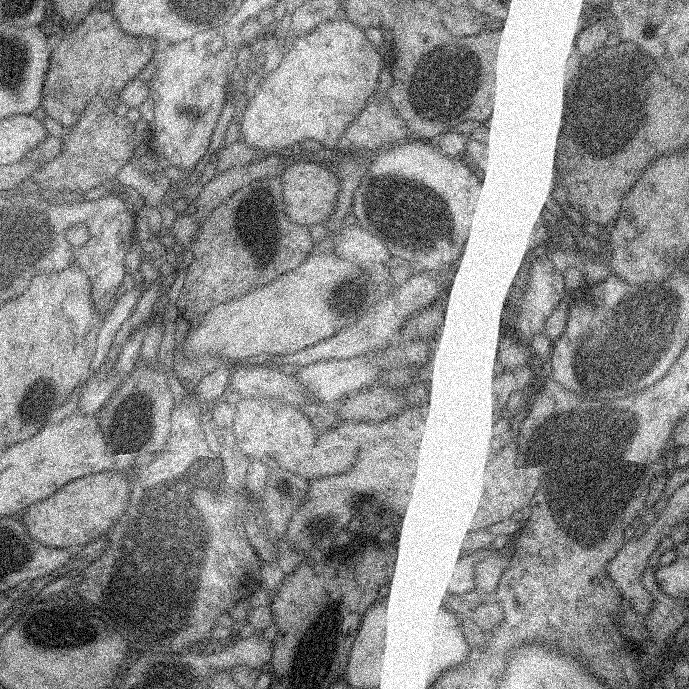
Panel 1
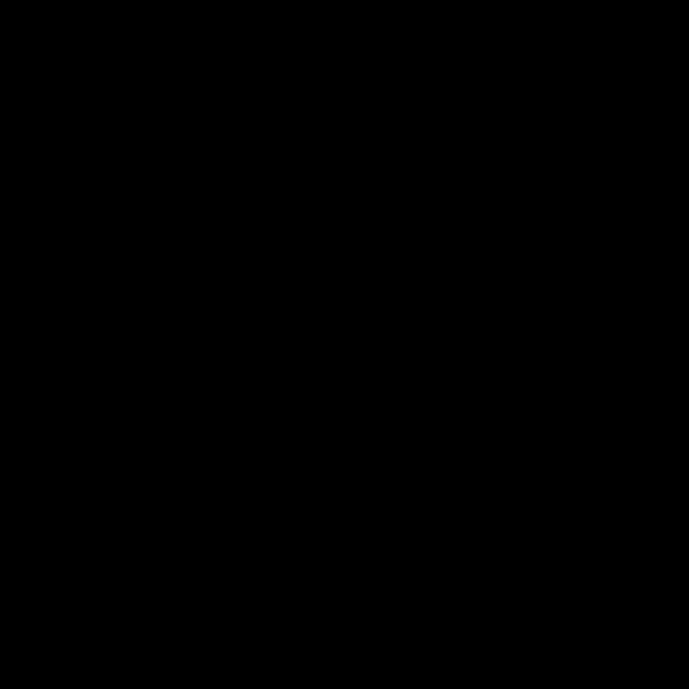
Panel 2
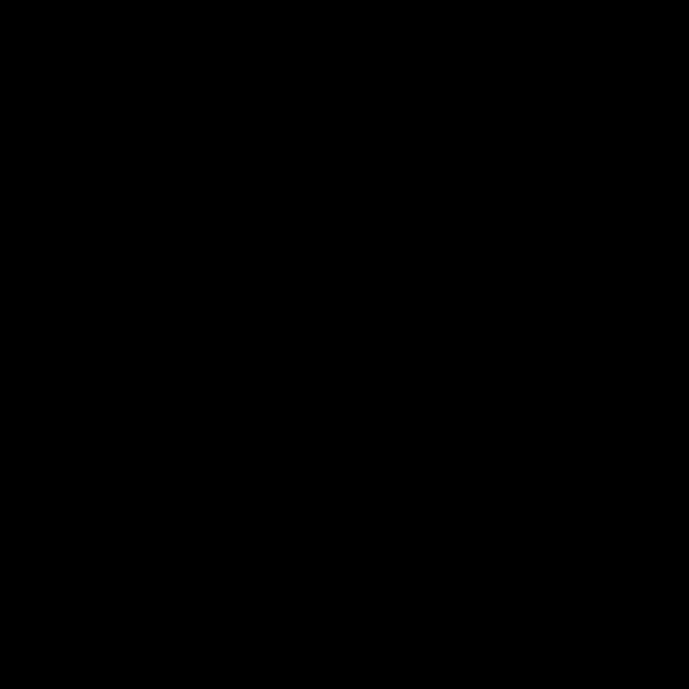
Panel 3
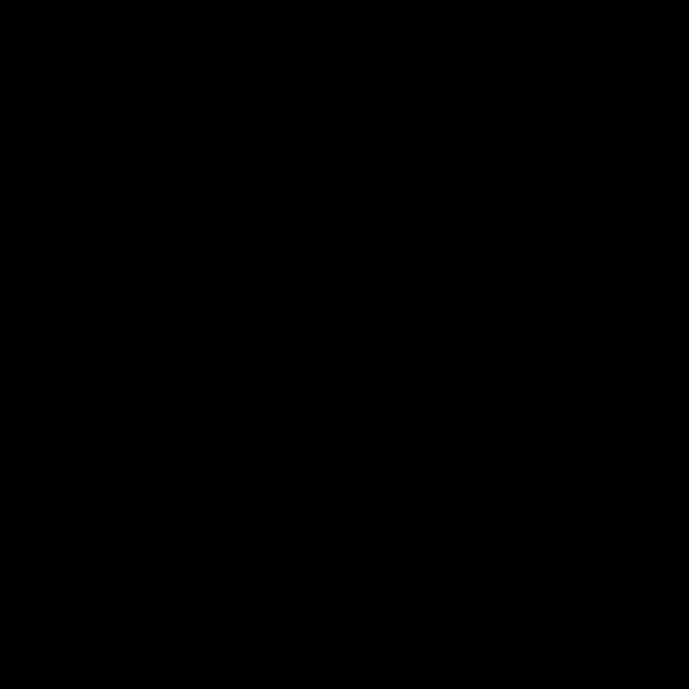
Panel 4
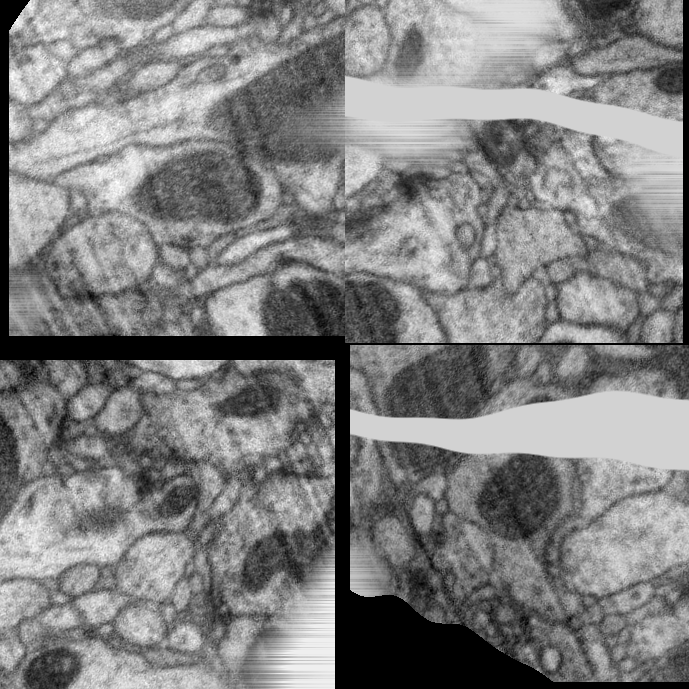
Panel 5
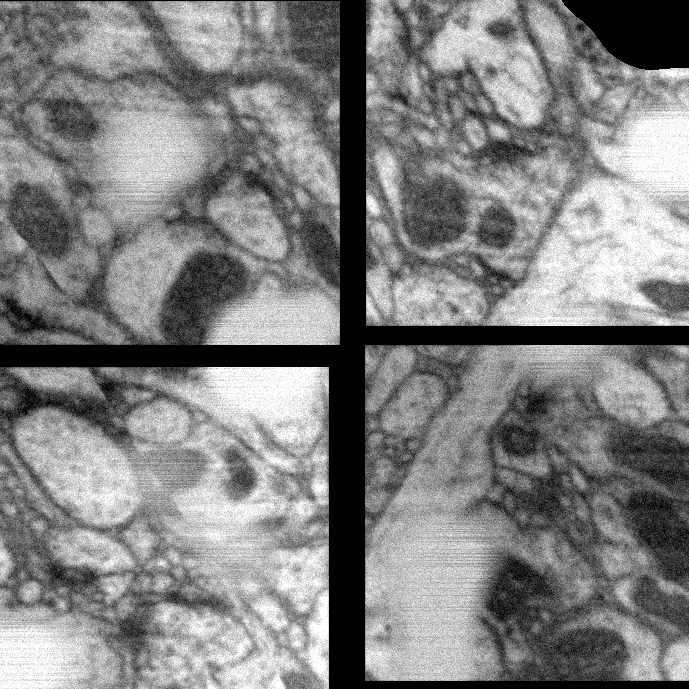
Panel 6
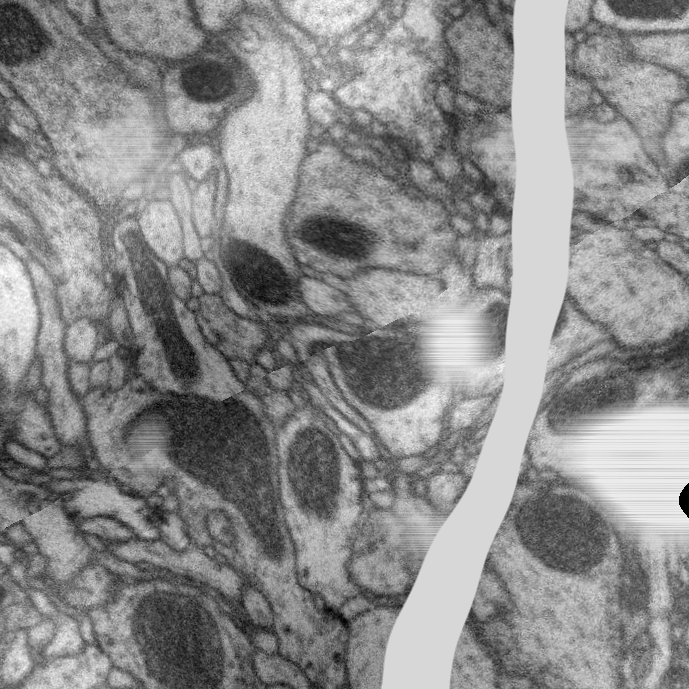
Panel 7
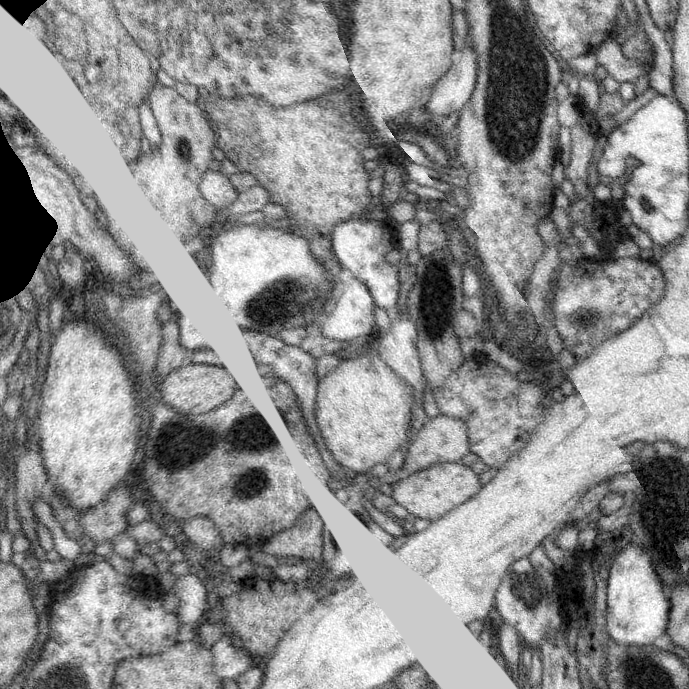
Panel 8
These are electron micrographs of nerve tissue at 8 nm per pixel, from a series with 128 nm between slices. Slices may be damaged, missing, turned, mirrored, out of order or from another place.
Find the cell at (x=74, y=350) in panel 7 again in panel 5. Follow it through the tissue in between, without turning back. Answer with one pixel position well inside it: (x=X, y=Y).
(x=122, y=410)

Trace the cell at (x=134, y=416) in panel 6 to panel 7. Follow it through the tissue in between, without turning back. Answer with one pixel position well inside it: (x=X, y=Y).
(x=402, y=302)

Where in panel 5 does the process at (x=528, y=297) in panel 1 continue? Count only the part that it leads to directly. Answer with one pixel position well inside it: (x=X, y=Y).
(x=244, y=247)

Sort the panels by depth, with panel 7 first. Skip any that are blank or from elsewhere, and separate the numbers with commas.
7, 5, 1, 6, 8

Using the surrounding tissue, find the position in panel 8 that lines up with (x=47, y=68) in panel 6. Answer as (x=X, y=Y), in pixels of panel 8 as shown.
(x=242, y=68)

